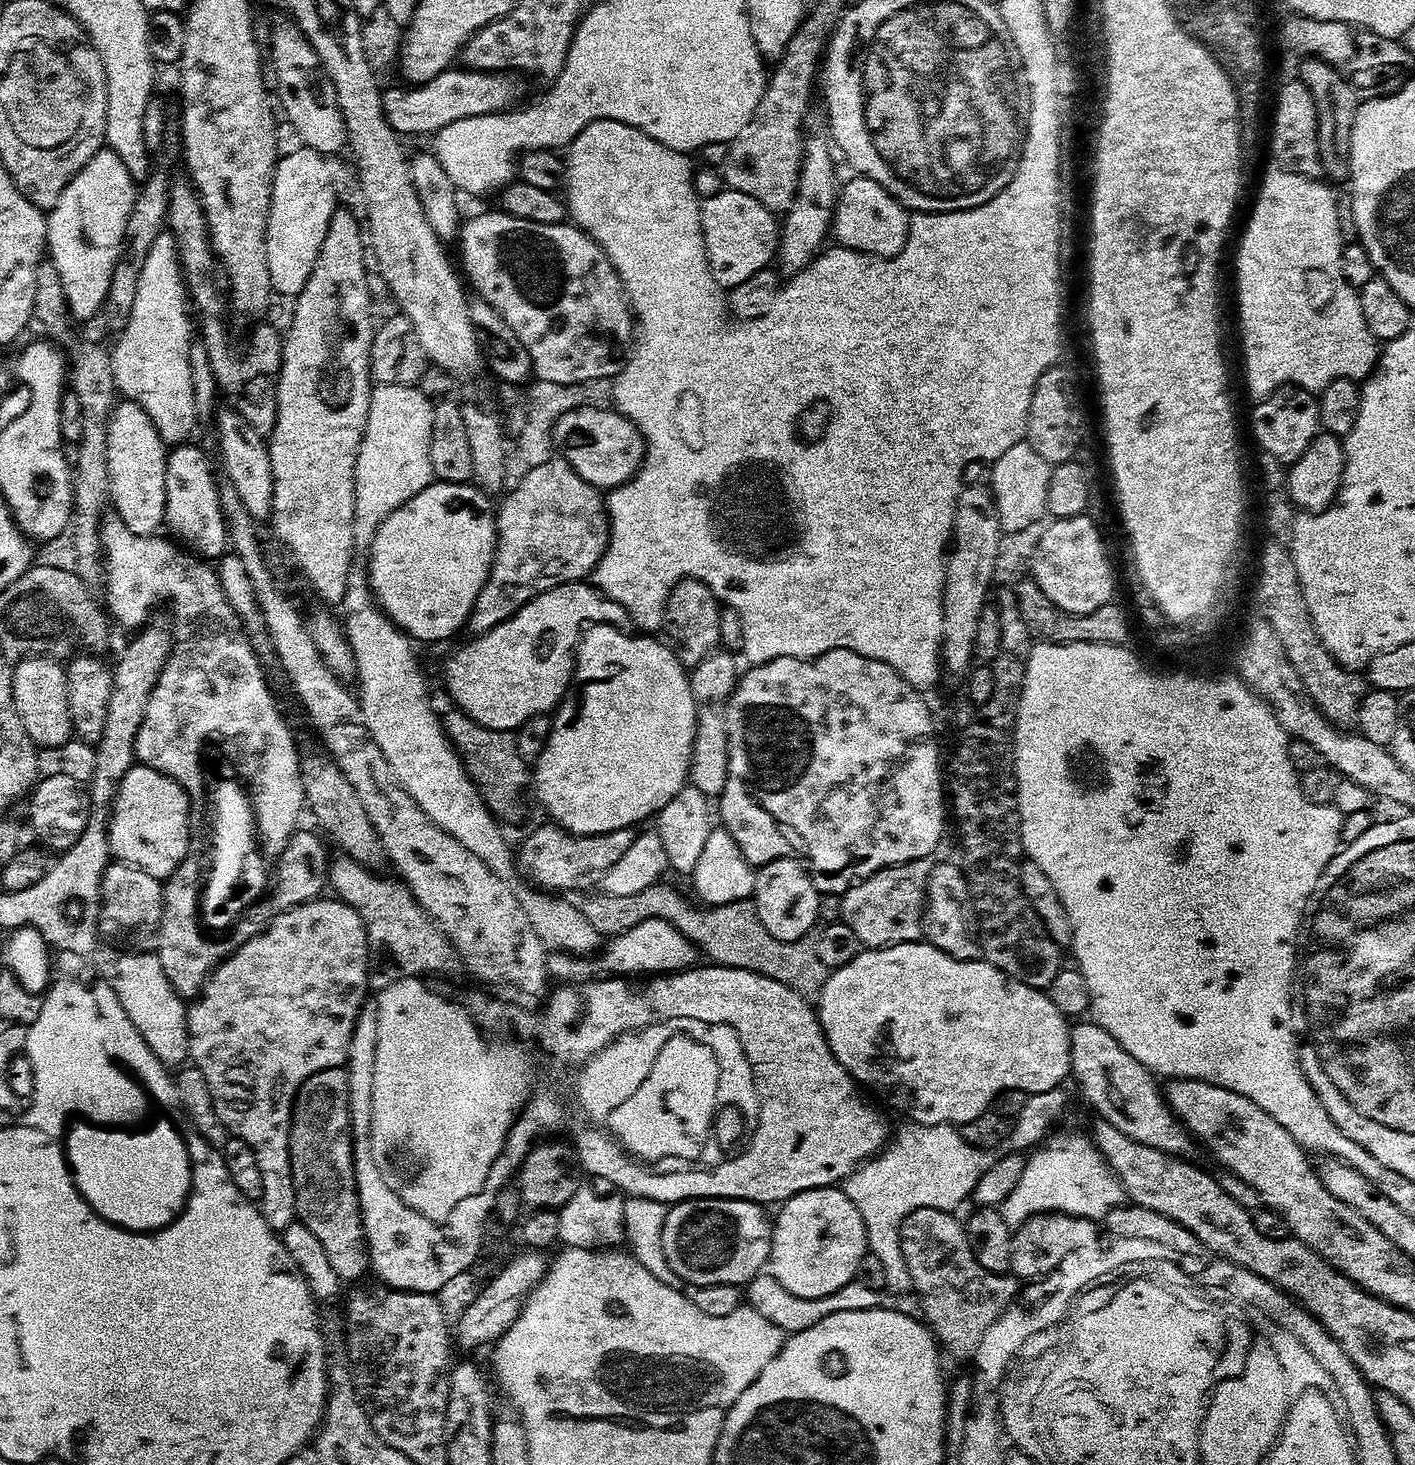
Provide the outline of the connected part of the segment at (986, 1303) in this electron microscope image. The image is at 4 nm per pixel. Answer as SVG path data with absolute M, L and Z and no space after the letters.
M923 1208L913 1212L900 1228L900 1241L908 1264L914 1265L912 1284L924 1303L923 1319L937 1341L980 1340L992 1316L1008 1304L1008 1296L1021 1295L1022 1284L1015 1275L985 1271L976 1260L967 1227L951 1211Z

